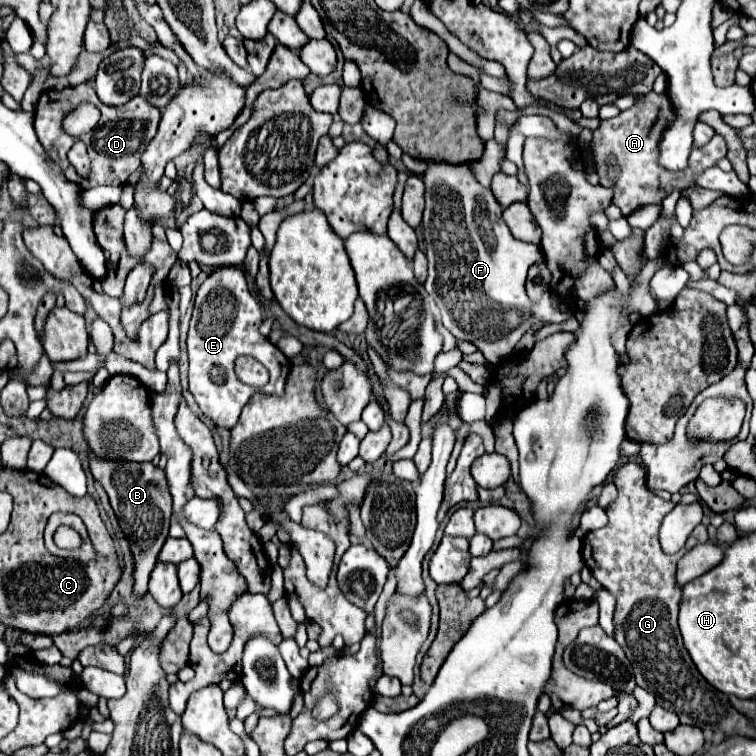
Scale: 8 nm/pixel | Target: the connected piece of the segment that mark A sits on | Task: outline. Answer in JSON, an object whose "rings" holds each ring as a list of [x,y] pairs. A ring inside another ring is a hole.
{"rings":[[[649,92],[649,94],[645,94],[645,98],[639,98],[637,104],[633,104],[629,110],[623,110],[619,116],[609,118],[609,120],[601,120],[599,128],[593,132],[591,152],[593,152],[593,158],[595,158],[599,184],[615,188],[613,204],[619,206],[625,216],[629,216],[631,212],[635,212],[637,208],[641,208],[645,204],[661,202],[675,186],[677,188],[695,186],[695,182],[693,182],[695,172],[701,172],[709,166],[715,166],[721,158],[727,156],[727,142],[725,142],[723,136],[717,134],[707,146],[693,148],[687,170],[667,172],[667,170],[659,168],[659,164],[657,164],[659,142],[661,142],[663,130],[671,122],[673,122],[673,108],[671,108],[671,102],[669,102],[667,94]],[[609,154],[615,154],[615,158],[619,162],[619,168],[621,168],[621,176],[615,184],[607,176],[607,156]]]}

